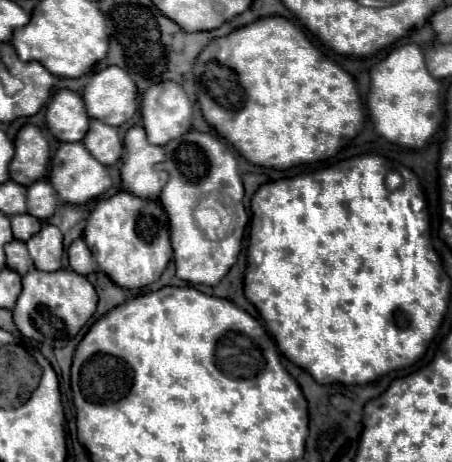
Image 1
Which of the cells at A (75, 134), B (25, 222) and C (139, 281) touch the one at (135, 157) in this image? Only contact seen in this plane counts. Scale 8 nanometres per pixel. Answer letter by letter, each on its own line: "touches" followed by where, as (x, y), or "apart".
A: apart
B: apart
C: touches (137, 195)

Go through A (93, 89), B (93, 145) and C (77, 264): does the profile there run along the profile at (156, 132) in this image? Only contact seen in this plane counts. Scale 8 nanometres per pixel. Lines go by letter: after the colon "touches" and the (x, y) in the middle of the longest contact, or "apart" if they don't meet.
A: touches (138, 101)
B: apart
C: apart

